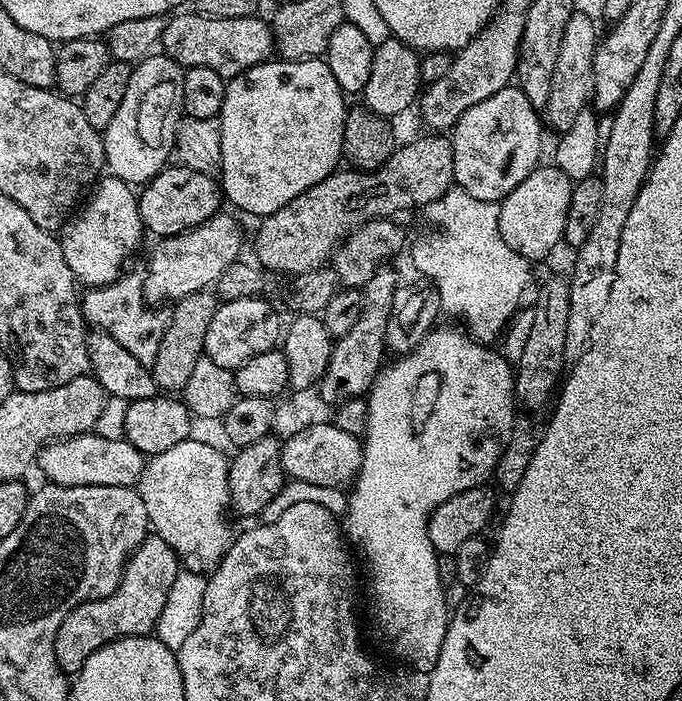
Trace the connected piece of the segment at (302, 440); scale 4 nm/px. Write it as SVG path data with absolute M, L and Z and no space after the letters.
M335 422L310 425L298 430L293 436L283 441L280 450L280 461L284 467L285 477L302 482L310 482L314 486L330 486L344 488L355 480L360 467L364 450L357 437L346 434Z

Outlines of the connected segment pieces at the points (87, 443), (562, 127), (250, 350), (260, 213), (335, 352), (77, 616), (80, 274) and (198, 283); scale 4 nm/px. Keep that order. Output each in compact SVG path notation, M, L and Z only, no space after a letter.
M91 432L44 445L37 456L36 466L42 470L49 483L58 485L133 487L139 483L145 463L144 453L131 446L128 440L106 439Z
M580 10L573 11L566 30L562 33L562 46L558 46L558 62L554 62L554 78L550 78L550 98L546 98L542 109L542 120L553 128L556 134L570 130L574 118L592 99L592 75L594 74L594 54L598 43L596 24Z
M251 296L241 300L226 300L217 307L214 318L206 330L204 355L218 366L233 370L241 368L254 354L266 354L266 350L276 348L282 340L280 316L267 304L267 299Z
M273 58L264 64L259 64L250 70L246 70L242 74L231 77L227 81L224 90L224 101L218 117L220 129L222 130L222 162L220 163L219 175L221 177L224 176L222 192L226 197L227 203L229 200L234 207L241 208L244 212L249 212L250 215L256 216L255 218L263 218L274 214L274 210L282 210L282 206L286 206L286 202L298 198L298 194L310 190L310 186L322 182L327 176L337 171L339 164L336 163L341 163L344 151L344 114L346 111L344 100L346 100L346 93L340 89L338 82L334 82L334 74L330 74L328 63L320 58L315 60Z
M388 266L379 268L364 284L362 306L354 326L350 326L350 330L346 330L346 334L332 345L329 364L318 383L320 394L329 406L352 400L356 396L364 396L385 363L386 322L390 322L390 306L394 306L394 294L398 287L398 279L396 280L390 269Z
M149 534L128 557L122 578L118 582L118 590L101 600L91 600L66 614L62 626L58 626L58 638L54 638L54 654L58 658L58 666L65 674L75 674L82 670L86 658L94 654L102 646L114 642L123 636L147 636L153 631L162 618L162 606L166 606L166 598L170 595L170 586L174 586L174 578L182 571L179 556L161 536Z
M108 174L95 183L91 192L87 197L88 202L81 205L60 232L63 258L72 275L88 288L115 281L121 275L121 268L128 256L139 246L144 235L139 199L131 185Z
M217 214L177 236L165 236L155 241L148 256L148 273L143 273L144 300L149 305L163 305L163 300L175 302L191 292L211 289L226 266L237 263L240 252L240 224L232 216Z

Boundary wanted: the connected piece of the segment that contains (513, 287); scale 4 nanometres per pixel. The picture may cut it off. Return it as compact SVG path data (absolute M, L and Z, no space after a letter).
M453 186L446 194L442 194L442 198L430 202L426 209L429 222L440 231L440 236L424 236L412 248L412 264L424 275L421 277L435 288L441 309L452 316L461 316L468 335L481 342L501 339L512 315L521 307L523 300L520 299L528 288L530 262L522 258L522 254L510 250L506 242L502 242L502 234L498 230L499 213L499 203L479 200L458 186Z

